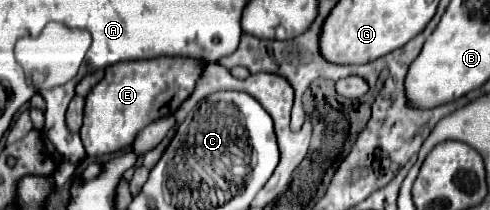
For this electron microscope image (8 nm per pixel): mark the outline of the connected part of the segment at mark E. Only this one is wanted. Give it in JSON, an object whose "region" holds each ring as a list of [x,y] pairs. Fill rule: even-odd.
{"region":[[[153,59],[153,61],[135,61],[135,63],[115,63],[115,67],[107,67],[103,81],[99,81],[85,99],[81,141],[85,145],[87,155],[105,155],[119,151],[131,145],[135,135],[153,119],[175,113],[177,107],[193,93],[195,79],[199,79],[201,71],[203,67],[199,67],[199,63],[191,63],[191,59]]]}

